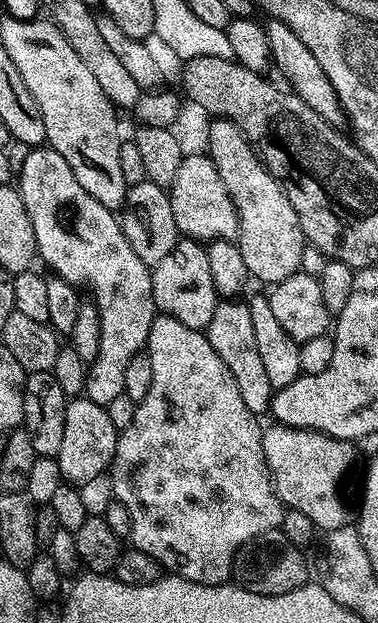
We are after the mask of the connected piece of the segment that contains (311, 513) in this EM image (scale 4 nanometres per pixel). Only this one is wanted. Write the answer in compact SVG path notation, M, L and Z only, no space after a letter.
M272 423L262 432L262 451L272 475L272 485L285 507L303 511L320 531L341 529L349 524L340 484L348 468L358 461L358 449L353 442L313 429L295 429L290 425Z

